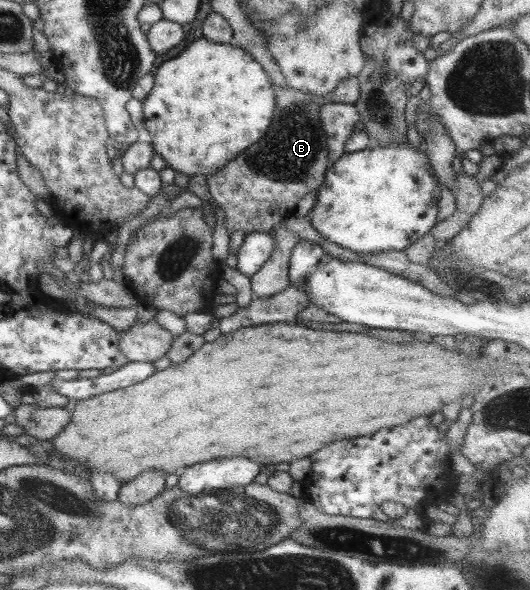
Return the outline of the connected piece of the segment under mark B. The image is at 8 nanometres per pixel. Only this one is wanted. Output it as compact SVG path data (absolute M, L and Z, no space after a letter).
M356 77L340 80L324 97L279 85L271 84L271 88L275 108L269 130L233 162L206 176L211 200L223 213L227 234L237 230L244 235L269 232L273 225L295 213L297 202L322 184L329 166L325 134L318 117L320 108L327 103L353 105L360 93Z

